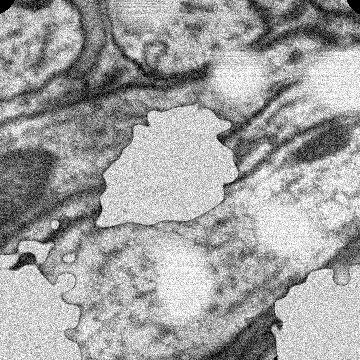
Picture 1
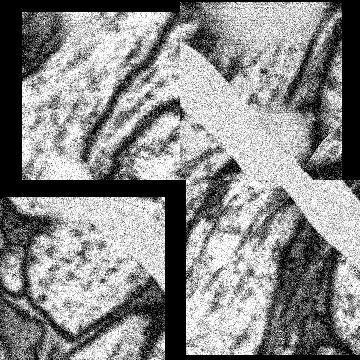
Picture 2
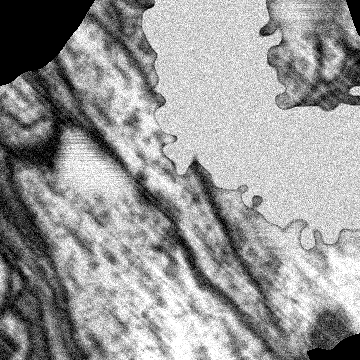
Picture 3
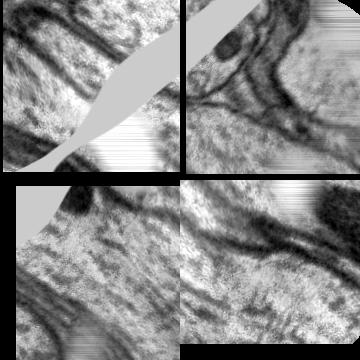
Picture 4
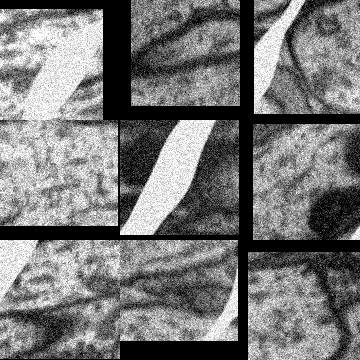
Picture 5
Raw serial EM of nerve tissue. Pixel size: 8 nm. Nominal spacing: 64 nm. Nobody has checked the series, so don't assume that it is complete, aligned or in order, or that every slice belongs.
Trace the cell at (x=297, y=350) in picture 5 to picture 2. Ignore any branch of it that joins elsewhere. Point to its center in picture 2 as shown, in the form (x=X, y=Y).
(x=89, y=261)

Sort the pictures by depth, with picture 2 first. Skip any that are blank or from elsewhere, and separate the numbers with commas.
2, 3, 5, 4, 1

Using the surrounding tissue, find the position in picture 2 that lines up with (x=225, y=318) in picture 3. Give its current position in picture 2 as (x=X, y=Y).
(x=156, y=129)

